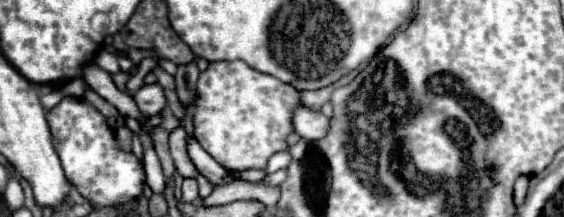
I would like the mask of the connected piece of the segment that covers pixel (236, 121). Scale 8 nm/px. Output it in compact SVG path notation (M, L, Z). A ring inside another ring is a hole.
M211 62L197 82L195 138L227 170L265 168L267 158L285 150L285 138L293 132L291 116L299 104L299 92L277 78L249 68L245 62Z

